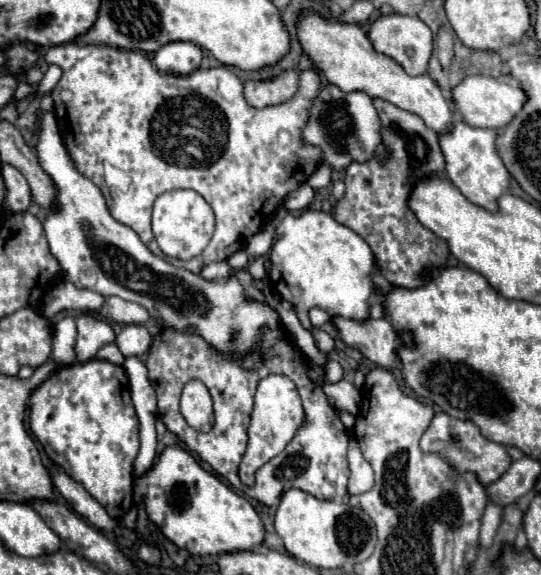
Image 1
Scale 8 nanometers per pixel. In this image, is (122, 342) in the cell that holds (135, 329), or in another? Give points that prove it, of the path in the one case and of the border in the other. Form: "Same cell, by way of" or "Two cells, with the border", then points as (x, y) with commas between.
Same cell, by way of (127, 334)

